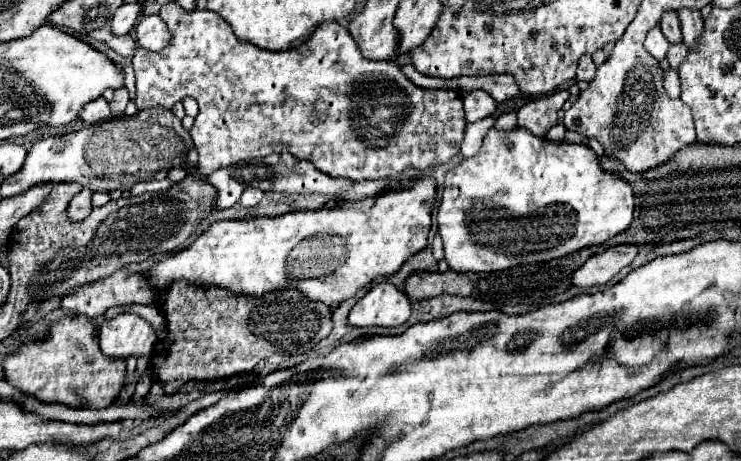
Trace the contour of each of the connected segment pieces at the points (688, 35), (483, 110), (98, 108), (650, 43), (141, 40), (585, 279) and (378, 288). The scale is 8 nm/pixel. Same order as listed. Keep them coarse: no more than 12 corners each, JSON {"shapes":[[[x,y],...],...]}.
{"shapes":[[[677,11],[683,43],[693,47],[703,31],[699,11]],[[485,91],[463,93],[469,123],[491,115],[497,103]],[[103,97],[87,103],[81,119],[87,125],[111,117]],[[659,27],[647,33],[645,49],[665,59],[669,43]],[[147,15],[137,25],[137,45],[161,51],[171,31],[159,15]],[[615,245],[585,261],[577,287],[603,285],[631,265],[639,247]],[[391,283],[375,285],[351,313],[353,327],[399,327],[411,303]]]}

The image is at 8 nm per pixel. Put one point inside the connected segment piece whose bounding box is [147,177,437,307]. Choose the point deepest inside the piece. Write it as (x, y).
(328, 254)

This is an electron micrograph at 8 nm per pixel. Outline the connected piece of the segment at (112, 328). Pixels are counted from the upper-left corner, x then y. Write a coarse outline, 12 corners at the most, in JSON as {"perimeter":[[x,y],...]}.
{"perimeter":[[137,313],[99,327],[109,357],[151,355],[155,329]]}

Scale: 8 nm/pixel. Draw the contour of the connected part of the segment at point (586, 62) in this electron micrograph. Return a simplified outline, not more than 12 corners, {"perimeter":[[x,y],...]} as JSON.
{"perimeter":[[587,55],[581,57],[575,83],[595,77],[595,63]]}

